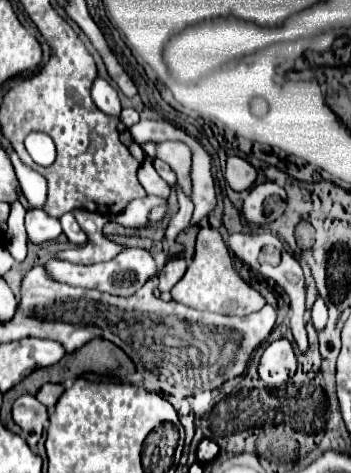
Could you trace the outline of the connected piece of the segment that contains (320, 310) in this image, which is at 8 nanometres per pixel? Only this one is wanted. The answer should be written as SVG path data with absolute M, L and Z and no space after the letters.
M317 296L313 308L311 308L311 314L313 314L313 324L317 330L321 330L327 322L327 306L325 306L325 300L321 296Z

